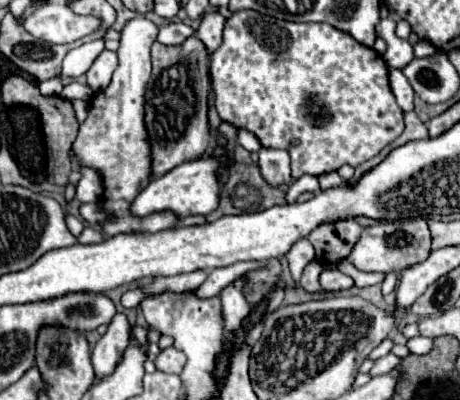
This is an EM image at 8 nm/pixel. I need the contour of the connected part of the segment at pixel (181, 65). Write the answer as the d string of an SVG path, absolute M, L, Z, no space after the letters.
M198 36L186 38L178 46L152 44L152 78L146 88L146 130L152 144L152 178L166 174L186 160L198 158L210 146L208 56L208 48Z

